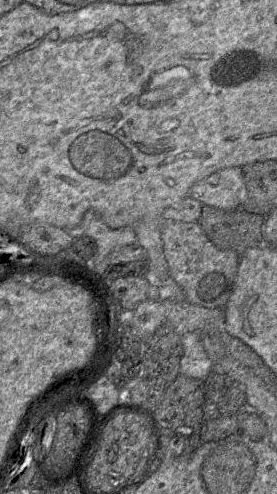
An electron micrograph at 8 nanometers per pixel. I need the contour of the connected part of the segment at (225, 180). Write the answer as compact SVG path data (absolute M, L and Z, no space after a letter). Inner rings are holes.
M228 167L195 183L189 196L203 205L222 210L238 210L246 200L246 188L241 167Z

